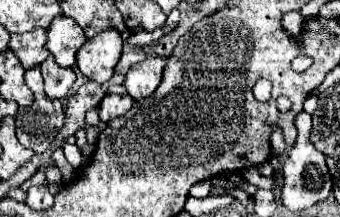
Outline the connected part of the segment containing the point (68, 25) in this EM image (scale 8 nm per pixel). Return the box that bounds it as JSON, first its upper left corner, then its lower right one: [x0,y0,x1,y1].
[46,16,84,68]

